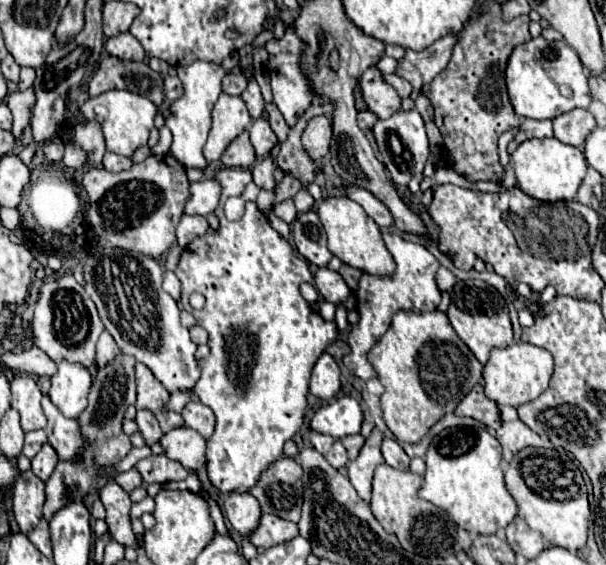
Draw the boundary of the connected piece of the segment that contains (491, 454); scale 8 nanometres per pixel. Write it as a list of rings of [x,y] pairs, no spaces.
[[[445,428],[431,440],[425,464],[427,472],[419,496],[443,508],[467,532],[495,534],[515,518],[517,504],[503,482],[501,448],[487,428]]]

